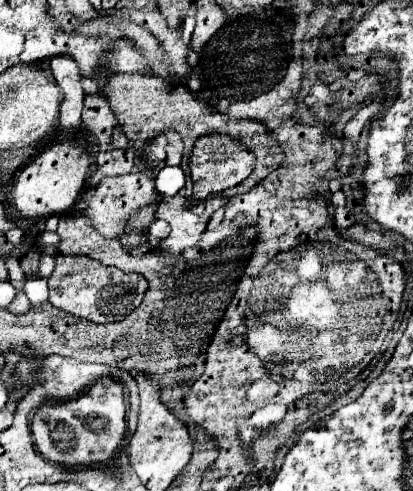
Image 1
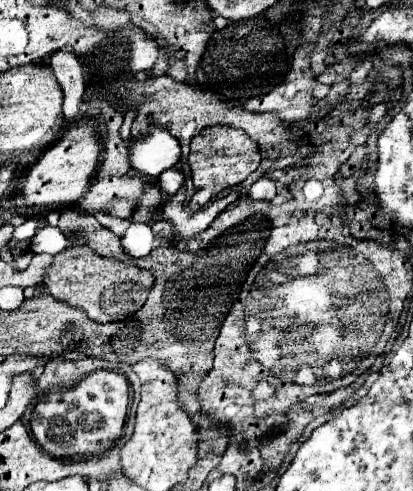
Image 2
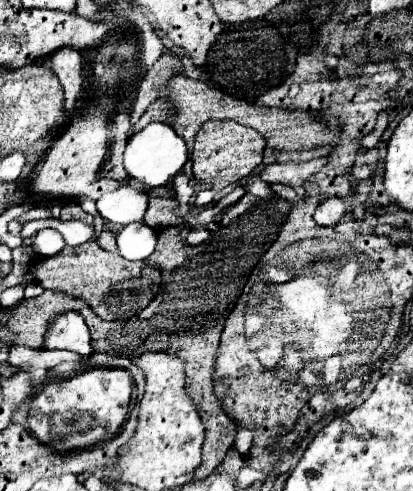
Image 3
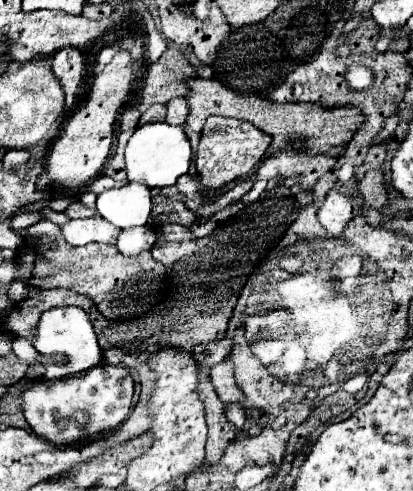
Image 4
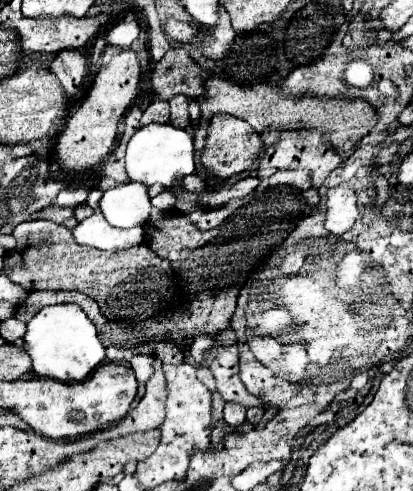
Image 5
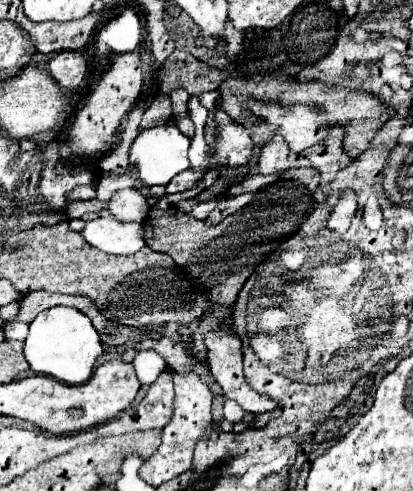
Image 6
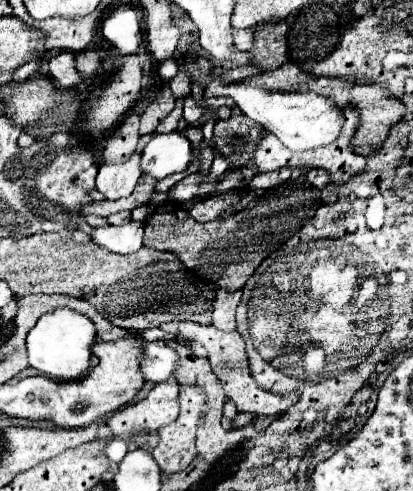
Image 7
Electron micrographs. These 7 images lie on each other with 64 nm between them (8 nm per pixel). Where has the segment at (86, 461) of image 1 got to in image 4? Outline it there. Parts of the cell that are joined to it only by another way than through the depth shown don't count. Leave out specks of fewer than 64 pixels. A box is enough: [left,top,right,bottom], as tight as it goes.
[22,366,134,446]

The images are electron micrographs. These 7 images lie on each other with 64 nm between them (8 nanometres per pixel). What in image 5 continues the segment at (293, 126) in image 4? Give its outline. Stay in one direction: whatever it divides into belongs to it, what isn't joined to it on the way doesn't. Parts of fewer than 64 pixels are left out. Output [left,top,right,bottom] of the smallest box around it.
[188,78,376,160]

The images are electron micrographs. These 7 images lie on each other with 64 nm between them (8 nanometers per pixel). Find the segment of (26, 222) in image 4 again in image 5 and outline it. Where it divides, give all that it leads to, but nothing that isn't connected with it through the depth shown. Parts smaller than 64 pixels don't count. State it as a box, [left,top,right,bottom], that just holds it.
[32,208,72,222]

